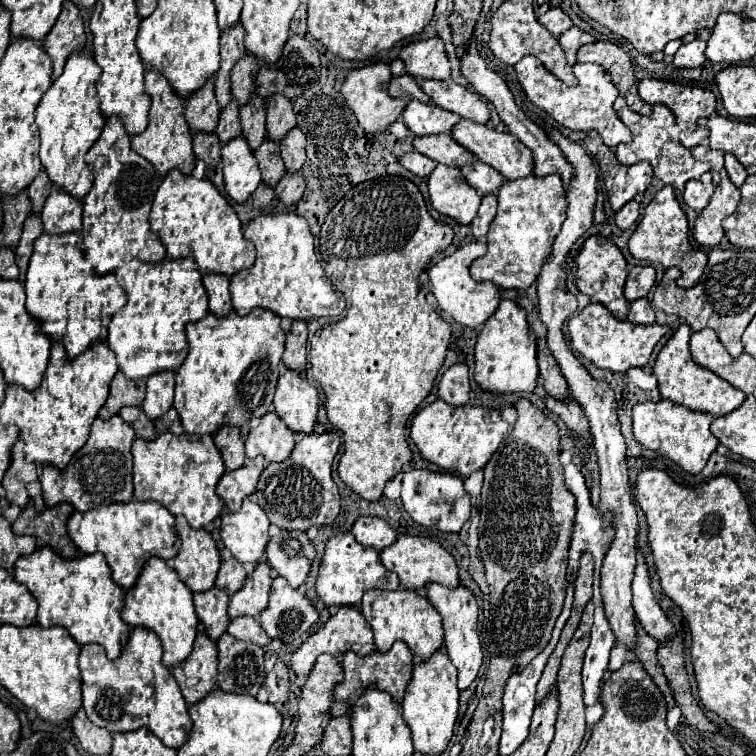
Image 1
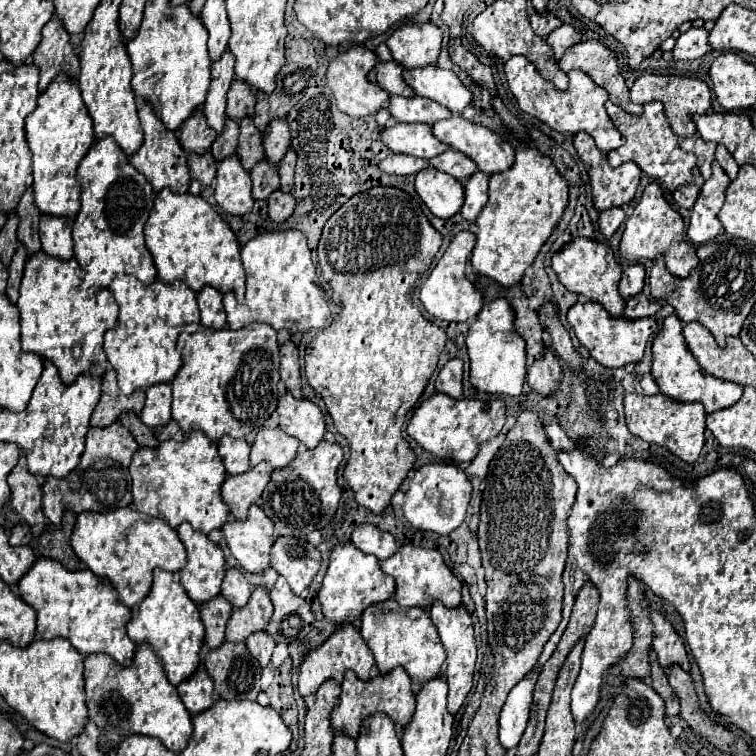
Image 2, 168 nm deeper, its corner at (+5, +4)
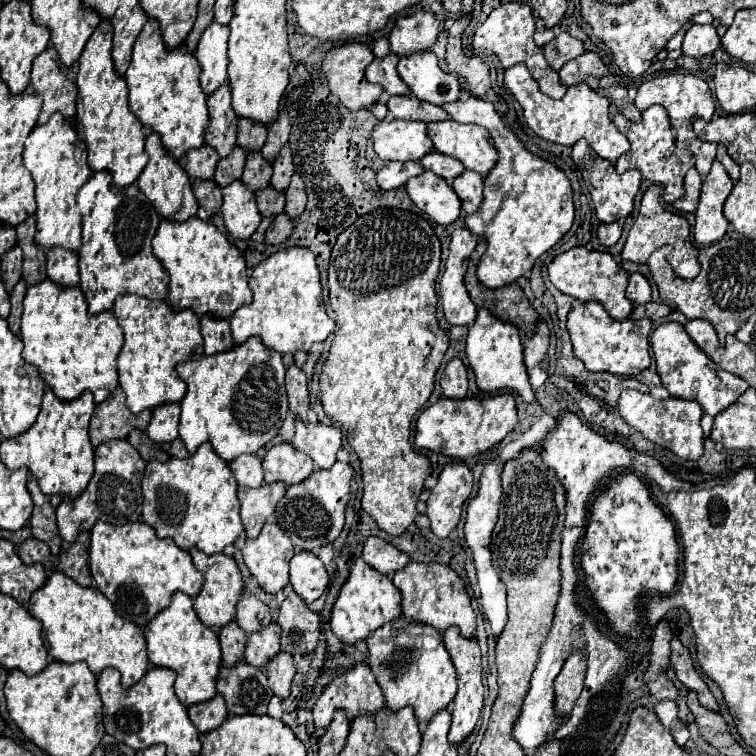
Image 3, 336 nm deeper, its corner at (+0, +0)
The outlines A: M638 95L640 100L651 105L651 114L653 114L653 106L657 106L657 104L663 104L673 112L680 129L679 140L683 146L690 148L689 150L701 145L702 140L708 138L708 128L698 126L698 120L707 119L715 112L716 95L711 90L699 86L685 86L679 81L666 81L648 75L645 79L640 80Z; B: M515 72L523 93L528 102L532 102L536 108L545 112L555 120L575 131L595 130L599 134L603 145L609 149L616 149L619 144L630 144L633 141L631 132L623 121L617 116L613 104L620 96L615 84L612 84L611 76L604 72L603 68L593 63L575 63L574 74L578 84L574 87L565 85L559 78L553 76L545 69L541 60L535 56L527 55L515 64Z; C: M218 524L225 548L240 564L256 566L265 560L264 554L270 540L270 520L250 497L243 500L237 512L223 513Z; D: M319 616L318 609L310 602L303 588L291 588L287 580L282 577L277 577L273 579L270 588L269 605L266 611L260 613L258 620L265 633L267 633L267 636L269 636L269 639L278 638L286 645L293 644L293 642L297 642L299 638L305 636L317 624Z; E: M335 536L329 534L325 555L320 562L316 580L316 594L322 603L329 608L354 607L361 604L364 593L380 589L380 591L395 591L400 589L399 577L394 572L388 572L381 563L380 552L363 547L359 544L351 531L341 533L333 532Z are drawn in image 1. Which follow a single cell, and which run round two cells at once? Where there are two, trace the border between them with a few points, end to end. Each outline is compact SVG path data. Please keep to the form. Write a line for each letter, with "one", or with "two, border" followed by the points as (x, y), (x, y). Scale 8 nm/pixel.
A: one
B: one
C: one
D: one
E: one

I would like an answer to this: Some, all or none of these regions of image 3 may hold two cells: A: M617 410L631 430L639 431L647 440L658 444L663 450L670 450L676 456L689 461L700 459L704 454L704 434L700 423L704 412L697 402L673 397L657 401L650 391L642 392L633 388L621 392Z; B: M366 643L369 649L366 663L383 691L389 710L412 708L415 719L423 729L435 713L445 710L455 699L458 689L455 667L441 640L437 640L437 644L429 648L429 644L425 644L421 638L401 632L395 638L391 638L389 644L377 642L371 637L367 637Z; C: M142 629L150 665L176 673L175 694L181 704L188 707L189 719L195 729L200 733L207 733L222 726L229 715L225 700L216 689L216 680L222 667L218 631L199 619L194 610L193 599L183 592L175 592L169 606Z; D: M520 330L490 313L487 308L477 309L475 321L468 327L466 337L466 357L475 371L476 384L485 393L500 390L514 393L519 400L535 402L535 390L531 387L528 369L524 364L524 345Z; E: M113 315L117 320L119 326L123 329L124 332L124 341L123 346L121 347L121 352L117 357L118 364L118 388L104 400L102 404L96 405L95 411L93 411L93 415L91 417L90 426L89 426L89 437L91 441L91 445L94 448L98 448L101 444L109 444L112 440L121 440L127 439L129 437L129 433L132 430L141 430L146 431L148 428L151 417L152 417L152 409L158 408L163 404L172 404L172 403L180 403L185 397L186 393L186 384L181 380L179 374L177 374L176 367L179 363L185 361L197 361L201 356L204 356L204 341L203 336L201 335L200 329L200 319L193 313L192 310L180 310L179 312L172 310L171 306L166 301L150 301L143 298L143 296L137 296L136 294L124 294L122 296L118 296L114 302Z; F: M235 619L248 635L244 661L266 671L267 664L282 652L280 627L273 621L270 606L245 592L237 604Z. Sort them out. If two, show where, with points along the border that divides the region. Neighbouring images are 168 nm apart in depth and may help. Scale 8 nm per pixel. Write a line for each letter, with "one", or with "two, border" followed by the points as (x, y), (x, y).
A: one
B: one
C: two, border (217, 692), (210, 699), (194, 703), (188, 707)
D: one
E: two, border (118, 387), (124, 394), (126, 405), (134, 413), (147, 408), (151, 409)
F: two, border (274, 621), (261, 628), (248, 635)

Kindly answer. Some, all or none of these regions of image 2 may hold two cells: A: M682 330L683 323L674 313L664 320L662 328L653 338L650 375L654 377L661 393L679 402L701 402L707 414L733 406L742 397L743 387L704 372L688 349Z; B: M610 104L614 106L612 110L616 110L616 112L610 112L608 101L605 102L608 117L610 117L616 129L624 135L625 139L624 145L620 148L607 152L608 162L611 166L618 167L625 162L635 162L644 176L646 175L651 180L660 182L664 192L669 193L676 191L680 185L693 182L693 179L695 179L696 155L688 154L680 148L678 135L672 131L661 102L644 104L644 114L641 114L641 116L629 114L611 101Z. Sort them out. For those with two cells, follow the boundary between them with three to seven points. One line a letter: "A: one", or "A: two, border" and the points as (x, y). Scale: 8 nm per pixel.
A: one
B: one

